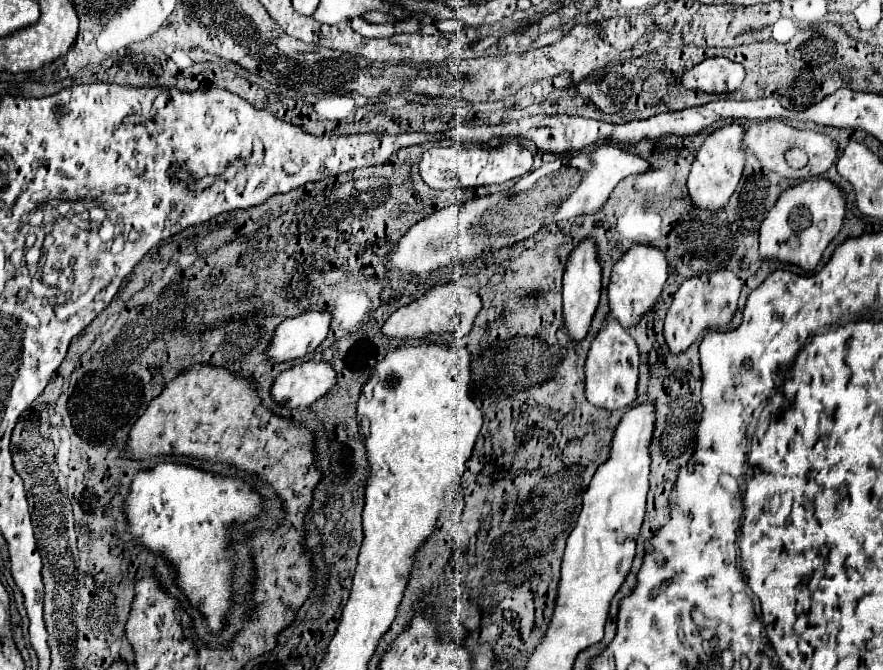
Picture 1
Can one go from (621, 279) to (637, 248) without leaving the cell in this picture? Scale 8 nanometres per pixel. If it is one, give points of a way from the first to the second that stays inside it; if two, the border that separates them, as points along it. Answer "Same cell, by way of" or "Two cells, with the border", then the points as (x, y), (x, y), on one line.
Same cell, by way of (630, 264)

